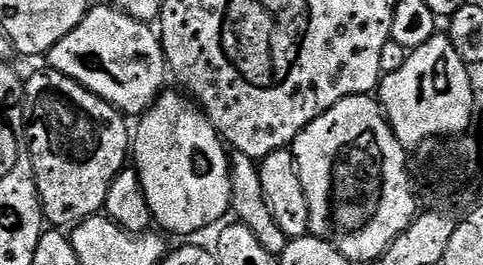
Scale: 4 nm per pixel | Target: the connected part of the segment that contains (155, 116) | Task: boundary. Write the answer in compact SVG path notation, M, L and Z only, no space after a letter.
M163 91L153 106L142 113L137 121L138 132L136 128L132 136L132 164L137 168L138 177L144 186L148 206L154 215L154 224L163 233L175 232L178 236L190 236L193 232L204 231L225 212L231 211L230 156L227 145L220 139L206 113L193 99L187 98L181 91L178 92Z

